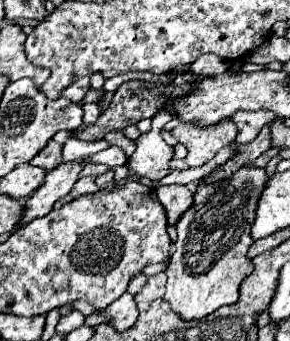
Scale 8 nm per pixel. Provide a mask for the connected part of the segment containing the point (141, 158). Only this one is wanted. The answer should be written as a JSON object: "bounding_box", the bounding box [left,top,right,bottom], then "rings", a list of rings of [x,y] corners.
{"bounding_box":[128,126,174,180],"rings":[[[152,126],[150,132],[140,134],[136,140],[136,152],[128,158],[130,176],[146,176],[150,180],[158,180],[170,172],[168,160],[172,158],[174,148],[168,146],[160,138],[160,130]]]}

